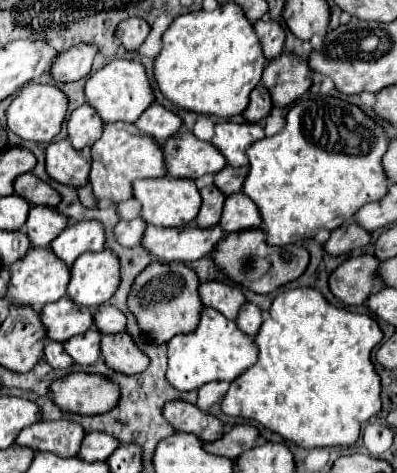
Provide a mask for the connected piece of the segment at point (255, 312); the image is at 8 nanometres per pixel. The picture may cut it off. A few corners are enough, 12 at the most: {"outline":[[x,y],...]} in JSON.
{"outline":[[245,302],[237,326],[253,338],[263,322],[263,310]]}

